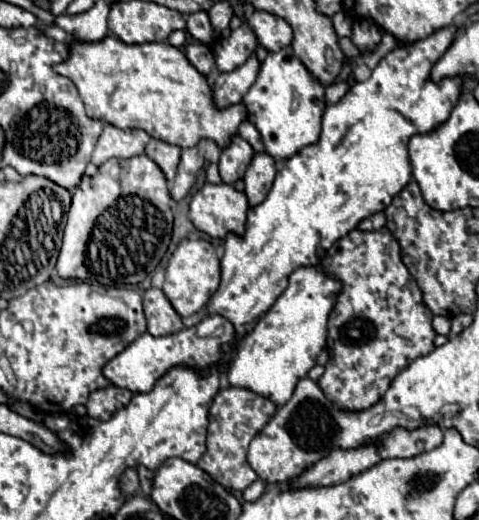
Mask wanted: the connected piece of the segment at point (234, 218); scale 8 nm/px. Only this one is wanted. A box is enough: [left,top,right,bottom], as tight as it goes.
[188,181,248,239]

